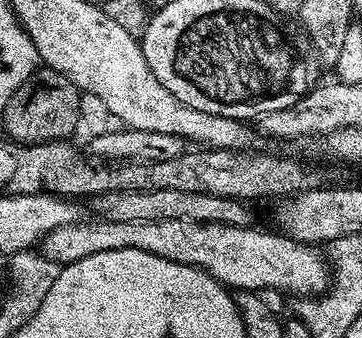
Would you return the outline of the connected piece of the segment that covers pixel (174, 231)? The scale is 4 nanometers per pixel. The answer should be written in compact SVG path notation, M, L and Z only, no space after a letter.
M190 218L183 220L143 220L143 224L111 220L82 220L63 224L63 228L55 228L46 234L39 243L39 253L47 260L57 262L61 267L70 266L75 260L83 260L83 256L95 256L95 252L115 252L119 248L139 248L143 252L151 252L155 256L163 256L163 260L175 260L179 264L193 266L197 270L206 270L212 278L224 284L226 288L234 288L239 292L266 292L265 290L282 290L285 294L301 292L321 292L330 285L331 267L326 255L321 254L316 245L308 242L297 242L294 238L280 232L268 234L265 230L253 230L252 225L232 226L222 222L193 222Z

